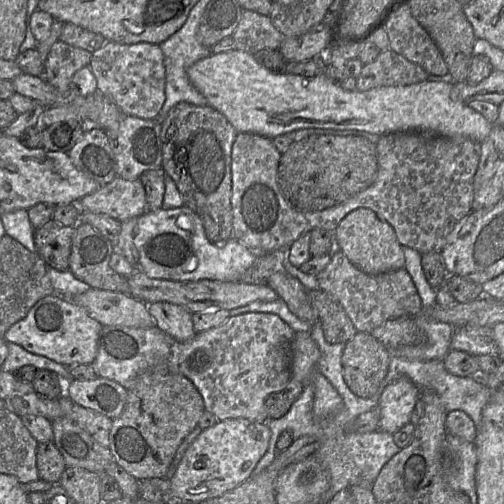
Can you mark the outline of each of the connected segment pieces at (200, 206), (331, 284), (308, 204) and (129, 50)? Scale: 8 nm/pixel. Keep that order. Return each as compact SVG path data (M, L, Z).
M180 102L160 122L162 169L170 176L184 205L202 220L207 238L221 244L233 236L231 152L237 136L226 117L209 105Z
M335 249L331 253L331 261L316 278L319 288L343 307L357 331L371 333L390 319L414 317L423 310L417 288L405 268L369 275L357 268L341 250Z
M311 135L294 141L281 154L277 182L286 201L301 212L321 211L340 204L367 189L377 176L376 144L363 137Z
M107 41L92 53L88 65L96 80L97 93L112 101L124 115L147 120L158 118L165 102L164 55L158 44L124 45Z

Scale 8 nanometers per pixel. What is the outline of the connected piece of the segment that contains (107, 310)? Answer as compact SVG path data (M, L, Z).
M90 288L71 301L102 325L135 328L155 325L147 304L126 293Z

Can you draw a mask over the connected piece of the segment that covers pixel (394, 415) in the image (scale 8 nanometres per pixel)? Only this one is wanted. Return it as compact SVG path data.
M400 377L387 384L377 404L380 411L377 430L394 434L400 427L410 422L420 396L421 389L407 377Z

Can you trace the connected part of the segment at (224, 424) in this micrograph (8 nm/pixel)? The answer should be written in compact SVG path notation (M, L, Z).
M245 418L219 420L212 427L202 430L186 450L174 476L170 479L172 498L179 502L201 502L236 488L251 477L268 449L270 437L271 431L266 424Z

